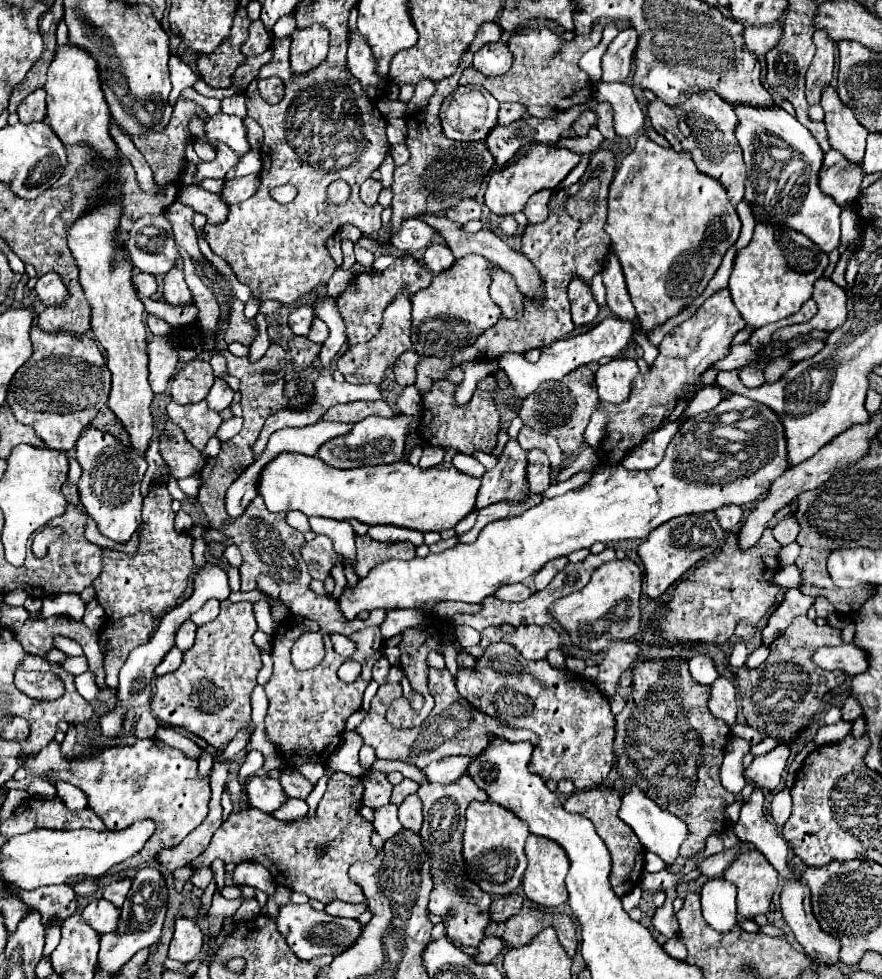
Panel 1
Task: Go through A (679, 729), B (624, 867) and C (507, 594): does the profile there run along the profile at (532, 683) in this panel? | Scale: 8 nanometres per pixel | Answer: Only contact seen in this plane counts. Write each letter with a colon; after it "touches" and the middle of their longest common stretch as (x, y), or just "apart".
A: touches (613, 739)
B: touches (588, 788)
C: apart

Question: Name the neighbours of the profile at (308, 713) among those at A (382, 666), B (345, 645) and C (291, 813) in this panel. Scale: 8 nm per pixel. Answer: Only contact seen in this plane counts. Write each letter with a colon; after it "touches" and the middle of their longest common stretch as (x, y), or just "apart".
A: touches (373, 665)
B: touches (334, 649)
C: apart

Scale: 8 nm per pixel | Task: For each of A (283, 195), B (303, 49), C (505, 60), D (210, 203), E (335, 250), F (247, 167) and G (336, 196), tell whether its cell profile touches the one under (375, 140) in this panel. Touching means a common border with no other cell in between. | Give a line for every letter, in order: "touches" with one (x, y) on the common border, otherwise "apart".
A: touches (280, 186)
B: touches (307, 71)
C: apart
D: touches (221, 221)
E: touches (328, 250)
F: touches (261, 161)
G: touches (331, 183)

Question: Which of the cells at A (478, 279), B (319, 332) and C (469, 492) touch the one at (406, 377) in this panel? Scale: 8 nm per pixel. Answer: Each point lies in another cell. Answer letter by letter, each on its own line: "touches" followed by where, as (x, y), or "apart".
A: touches (416, 352)
B: apart
C: apart

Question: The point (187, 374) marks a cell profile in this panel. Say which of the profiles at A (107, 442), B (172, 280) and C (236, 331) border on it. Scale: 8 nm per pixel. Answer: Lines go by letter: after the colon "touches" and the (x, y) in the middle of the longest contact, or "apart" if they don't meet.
A: apart
B: apart
C: apart

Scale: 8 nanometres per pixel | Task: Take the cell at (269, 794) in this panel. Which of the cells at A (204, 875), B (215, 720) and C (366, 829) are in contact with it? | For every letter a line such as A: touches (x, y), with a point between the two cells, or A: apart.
A: apart
B: apart
C: touches (260, 810)

